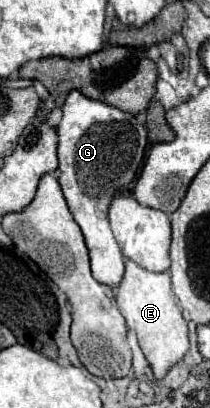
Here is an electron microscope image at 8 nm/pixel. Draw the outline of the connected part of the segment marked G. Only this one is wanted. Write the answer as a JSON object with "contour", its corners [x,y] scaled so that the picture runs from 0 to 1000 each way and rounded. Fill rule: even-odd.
{"contour":[[[338,221],[300,255],[300,294],[271,309],[281,333],[281,451],[319,505],[376,549],[433,632],[443,681],[500,701],[567,701],[586,686],[586,623],[538,583],[510,515],[548,475],[624,451],[681,402],[700,324],[633,279],[576,275],[471,245],[405,240]]]}

